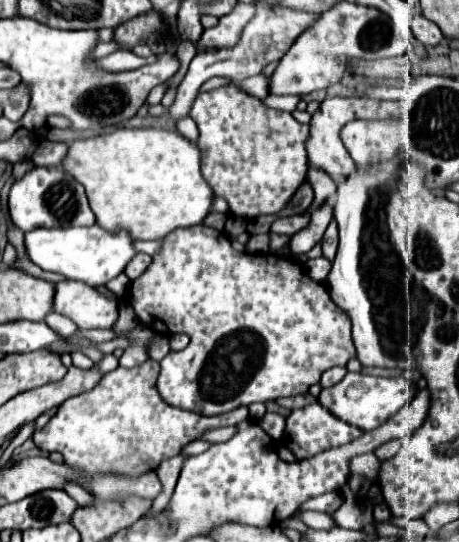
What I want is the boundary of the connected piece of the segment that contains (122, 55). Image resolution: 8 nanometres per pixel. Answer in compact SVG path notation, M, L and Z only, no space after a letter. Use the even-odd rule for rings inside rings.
M118 51L118 53L112 53L107 57L98 60L98 67L106 69L110 72L126 71L126 69L138 69L142 65L150 65L150 63L156 63L158 61L158 55L150 55L146 59L130 53L130 51Z

